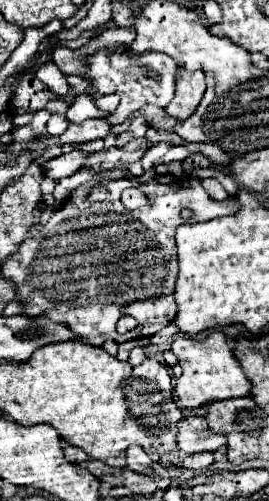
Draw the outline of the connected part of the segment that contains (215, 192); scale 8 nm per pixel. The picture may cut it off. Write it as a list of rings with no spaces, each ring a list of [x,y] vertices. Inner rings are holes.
[[[204,178],[204,180],[202,180],[202,186],[204,186],[204,190],[208,192],[208,196],[214,198],[214,200],[224,200],[224,198],[228,198],[228,192],[224,190],[224,186],[222,186],[216,178]]]

